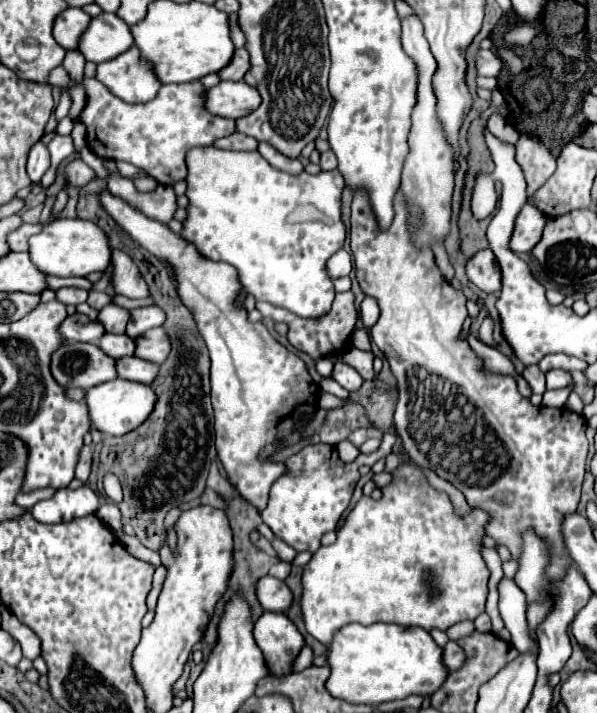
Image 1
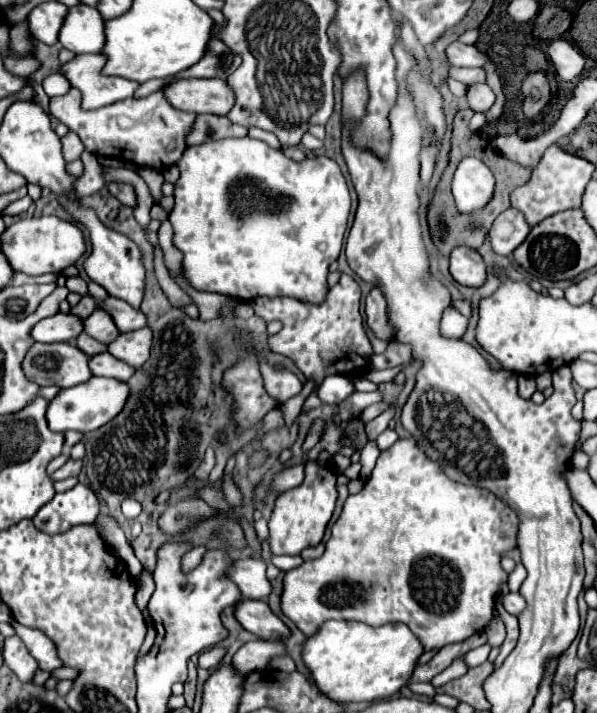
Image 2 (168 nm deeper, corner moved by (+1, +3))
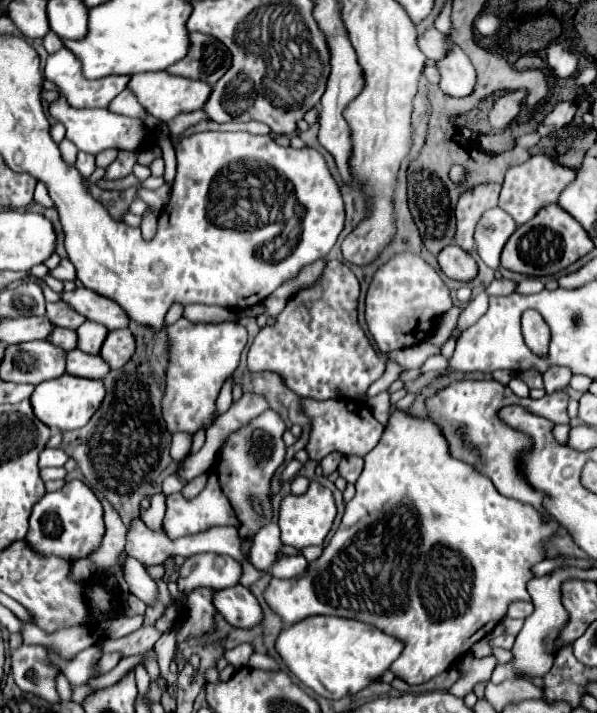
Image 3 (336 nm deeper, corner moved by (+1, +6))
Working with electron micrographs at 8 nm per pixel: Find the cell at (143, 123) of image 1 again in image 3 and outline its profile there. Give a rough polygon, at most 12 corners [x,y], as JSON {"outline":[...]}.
{"outline":[[63,96],[49,114],[81,152],[141,150],[151,130],[141,120],[71,108]]}

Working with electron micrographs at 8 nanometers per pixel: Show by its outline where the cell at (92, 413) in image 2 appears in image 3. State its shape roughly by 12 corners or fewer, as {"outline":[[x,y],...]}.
{"outline":[[63,374],[37,384],[33,414],[51,430],[89,422],[99,380]]}

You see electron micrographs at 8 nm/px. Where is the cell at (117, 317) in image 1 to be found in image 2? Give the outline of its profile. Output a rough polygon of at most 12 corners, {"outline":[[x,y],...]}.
{"outline":[[97,309],[85,319],[85,333],[103,343],[119,337],[107,311]]}

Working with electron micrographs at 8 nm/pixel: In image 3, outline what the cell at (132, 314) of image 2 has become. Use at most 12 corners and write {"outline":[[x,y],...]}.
{"outline":[[89,288],[63,292],[61,302],[107,330],[127,328],[127,314]]}

